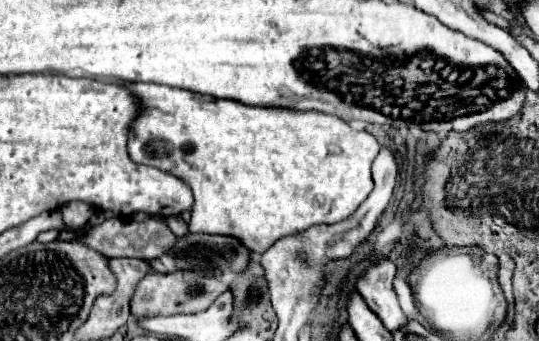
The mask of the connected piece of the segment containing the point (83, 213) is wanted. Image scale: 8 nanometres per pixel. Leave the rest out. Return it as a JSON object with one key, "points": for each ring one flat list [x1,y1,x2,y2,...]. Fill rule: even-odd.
{"points":[[74,201,74,203,68,203,66,207,62,207,60,211,62,211,62,219,64,219,64,231,76,231,89,222,95,208,82,201]]}

